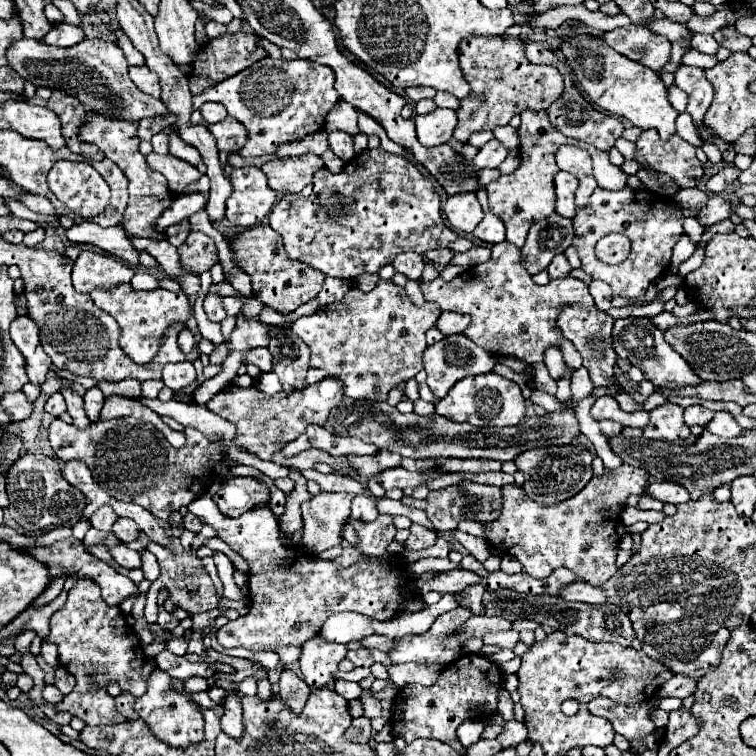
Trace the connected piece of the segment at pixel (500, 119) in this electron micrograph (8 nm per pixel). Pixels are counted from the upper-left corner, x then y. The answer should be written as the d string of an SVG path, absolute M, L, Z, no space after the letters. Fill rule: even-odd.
M470 37L468 41L462 41L458 55L462 73L472 87L470 97L462 99L458 109L460 125L454 129L454 137L460 143L466 143L476 131L508 125L514 115L520 115L526 109L548 109L564 89L560 71L550 65L532 65L526 61L524 43L514 37Z

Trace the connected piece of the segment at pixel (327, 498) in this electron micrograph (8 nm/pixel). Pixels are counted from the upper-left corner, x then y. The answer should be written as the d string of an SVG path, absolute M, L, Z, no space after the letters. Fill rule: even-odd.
M320 493L302 503L304 535L300 545L312 553L340 545L340 529L348 521L350 493Z

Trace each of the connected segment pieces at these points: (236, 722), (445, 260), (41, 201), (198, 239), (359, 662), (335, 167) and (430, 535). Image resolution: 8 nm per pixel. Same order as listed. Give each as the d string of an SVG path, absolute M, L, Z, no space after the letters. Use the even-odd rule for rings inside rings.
M236 689L226 691L224 699L224 715L222 715L222 731L228 733L230 737L238 739L242 735L242 703L240 703L240 693Z
M430 249L424 257L426 257L426 259L430 259L430 261L436 261L436 263L448 265L448 263L450 263L450 259L454 257L454 251L452 251L452 249Z
M22 193L20 195L20 201L32 209L32 211L38 211L38 213L44 213L44 215L54 215L54 207L50 205L50 201L42 195L32 195L32 193Z
M190 233L186 241L178 247L178 253L182 265L192 269L196 275L210 269L218 261L216 245L204 233Z
M358 649L358 651L348 651L346 659L350 659L356 667L370 667L374 661L368 653L368 649Z
M328 149L322 155L324 160L324 166L331 171L332 173L339 173L342 170L342 167L345 165L339 157L337 157L331 149Z
M412 525L410 527L410 537L404 543L404 549L412 549L412 551L420 551L426 549L430 545L434 545L436 541L436 533L422 527L422 525Z

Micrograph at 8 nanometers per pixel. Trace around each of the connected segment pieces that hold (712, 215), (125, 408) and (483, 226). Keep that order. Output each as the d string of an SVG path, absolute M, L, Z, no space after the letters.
M720 195L710 197L708 205L702 207L702 209L704 209L704 227L714 225L714 223L718 223L718 221L722 221L722 219L728 219L730 213L732 213L730 201L726 201L726 199L720 197Z
M118 395L106 397L100 419L114 419L114 417L136 417L140 421L150 421L158 429L164 429L162 417L158 413L142 405L138 399L130 399L130 397L118 397Z
M486 213L484 219L472 231L472 235L480 241L486 241L486 243L500 243L506 239L502 219L498 219L498 215L494 215L494 213Z

